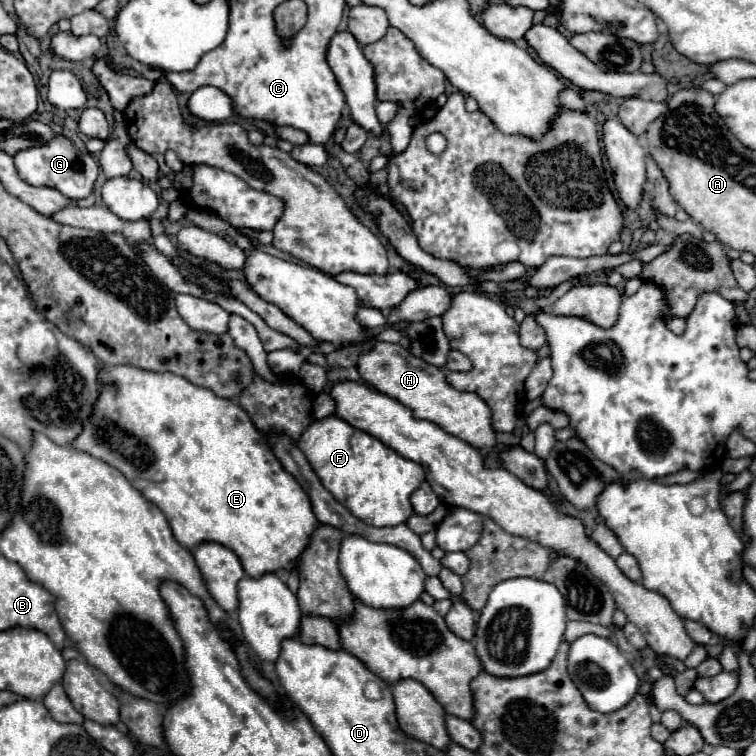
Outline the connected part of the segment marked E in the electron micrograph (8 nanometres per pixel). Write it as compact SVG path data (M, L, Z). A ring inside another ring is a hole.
M104 365L100 369L100 379L102 379L102 391L94 405L94 413L90 415L90 421L84 425L84 431L74 441L74 447L116 467L150 503L154 503L166 515L172 533L182 547L194 549L200 543L220 543L238 555L246 575L254 579L258 579L258 575L266 575L266 571L274 571L274 573L290 571L290 563L294 563L294 559L302 555L302 547L306 547L306 539L310 539L310 531L318 527L318 519L314 519L314 511L310 511L310 499L306 499L306 491L302 491L302 485L282 467L272 447L266 443L262 433L254 427L246 411L240 405L232 403L230 399L222 399L214 395L210 389L198 387L174 373L154 373L130 365Z

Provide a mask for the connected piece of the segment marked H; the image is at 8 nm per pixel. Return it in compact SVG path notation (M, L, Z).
M376 341L372 353L360 355L358 371L362 379L370 381L380 393L400 401L404 407L410 407L410 411L414 411L418 419L430 419L432 423L438 423L438 427L442 427L444 431L450 431L450 435L466 439L466 443L478 447L484 457L490 455L490 451L498 445L496 431L490 423L490 407L486 407L486 403L474 393L454 391L454 387L446 383L446 375L440 367L434 367L424 359L410 355L410 351L402 345Z

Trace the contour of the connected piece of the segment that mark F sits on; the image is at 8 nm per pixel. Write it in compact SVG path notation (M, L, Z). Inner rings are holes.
M330 415L326 419L312 421L312 425L302 433L298 447L334 499L364 523L374 527L392 527L406 523L414 513L410 495L424 481L424 469L410 459L402 459L396 451L390 451L390 447L380 439Z

